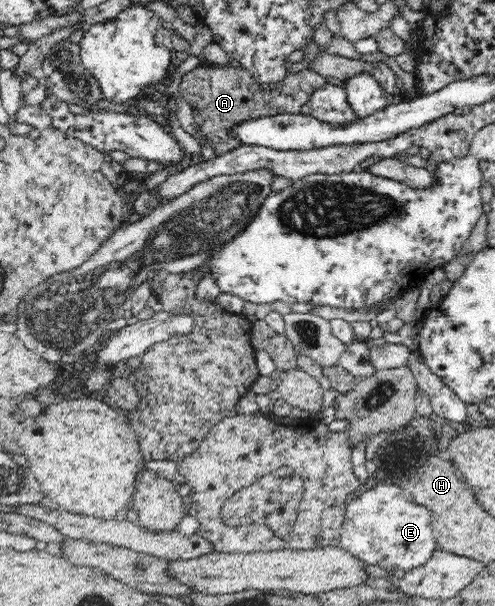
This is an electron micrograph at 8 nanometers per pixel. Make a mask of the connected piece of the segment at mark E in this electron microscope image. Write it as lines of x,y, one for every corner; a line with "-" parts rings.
379,484
353,499
346,507
340,546
367,564
386,570
408,571
427,562
437,548
431,512
427,507
409,502
399,486

